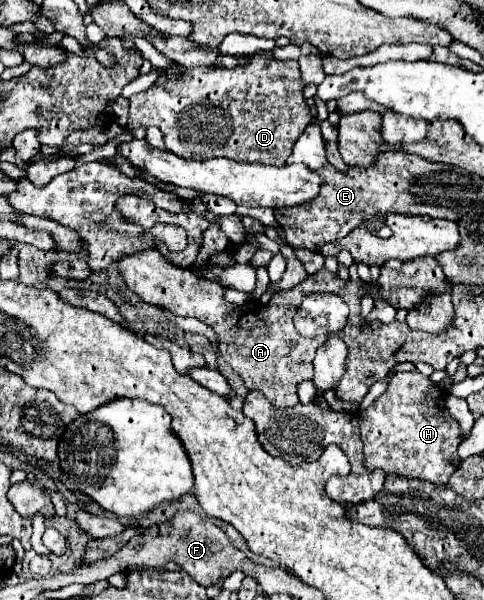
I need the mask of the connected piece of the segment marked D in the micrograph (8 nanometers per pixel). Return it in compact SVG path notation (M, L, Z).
M268 51L252 55L246 65L234 69L182 67L170 63L166 69L160 69L154 87L130 97L130 127L158 127L164 133L164 147L184 159L204 161L226 157L248 163L260 161L266 165L284 165L294 143L312 121L302 89L298 61L274 61Z

